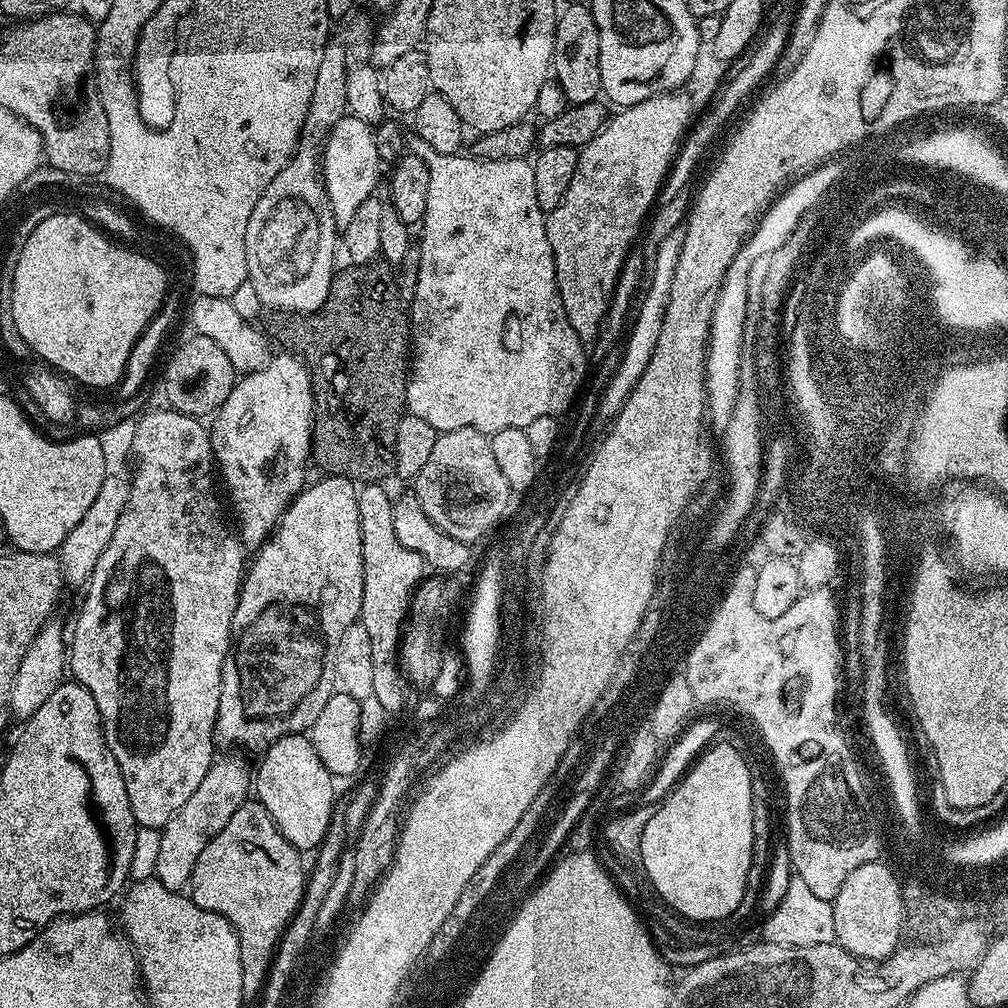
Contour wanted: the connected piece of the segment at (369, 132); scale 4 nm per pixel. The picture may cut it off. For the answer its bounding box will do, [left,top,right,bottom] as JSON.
[322,114,382,208]

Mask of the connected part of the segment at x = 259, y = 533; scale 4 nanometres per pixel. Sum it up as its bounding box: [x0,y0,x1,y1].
[210,355,314,546]

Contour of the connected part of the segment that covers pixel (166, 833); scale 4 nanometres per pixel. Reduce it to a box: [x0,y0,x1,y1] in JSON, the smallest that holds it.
[155,756,252,891]

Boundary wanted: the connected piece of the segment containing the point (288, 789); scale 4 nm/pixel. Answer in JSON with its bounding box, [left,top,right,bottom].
[254,734,338,850]

